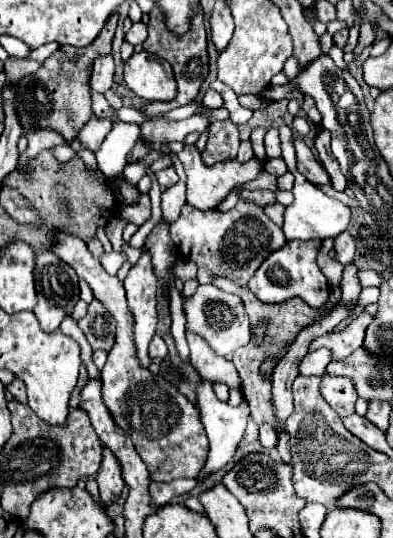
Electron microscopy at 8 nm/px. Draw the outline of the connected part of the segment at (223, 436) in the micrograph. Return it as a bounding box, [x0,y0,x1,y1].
[196,379,248,481]

